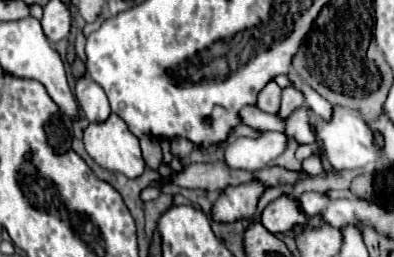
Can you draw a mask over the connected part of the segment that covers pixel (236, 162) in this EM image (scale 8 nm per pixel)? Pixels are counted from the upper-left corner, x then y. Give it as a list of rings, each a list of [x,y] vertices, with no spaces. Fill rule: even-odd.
[[[263,133],[259,137],[239,137],[225,149],[225,163],[229,169],[257,171],[267,167],[287,147],[287,137],[279,133]]]

